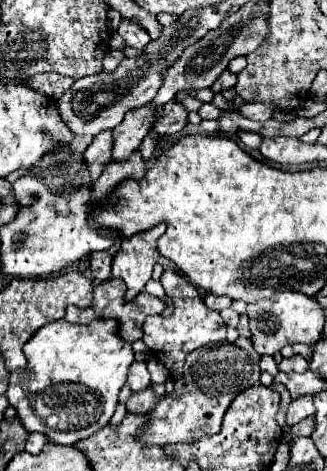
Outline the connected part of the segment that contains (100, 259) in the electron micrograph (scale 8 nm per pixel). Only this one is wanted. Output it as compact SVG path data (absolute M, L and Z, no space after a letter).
M117 241L111 249L107 251L95 251L89 255L89 261L91 261L91 273L95 277L95 281L103 283L107 279L111 279L111 261L113 261L113 255L117 253L121 241Z

